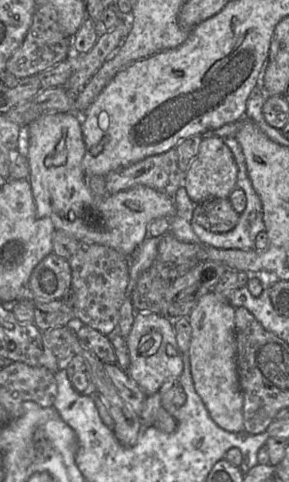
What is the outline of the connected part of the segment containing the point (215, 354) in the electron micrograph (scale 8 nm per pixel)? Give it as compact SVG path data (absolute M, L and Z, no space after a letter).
M210 290L199 299L188 319L192 328L188 353L196 392L220 428L240 432L244 430L244 397L237 370L235 308L228 298Z

